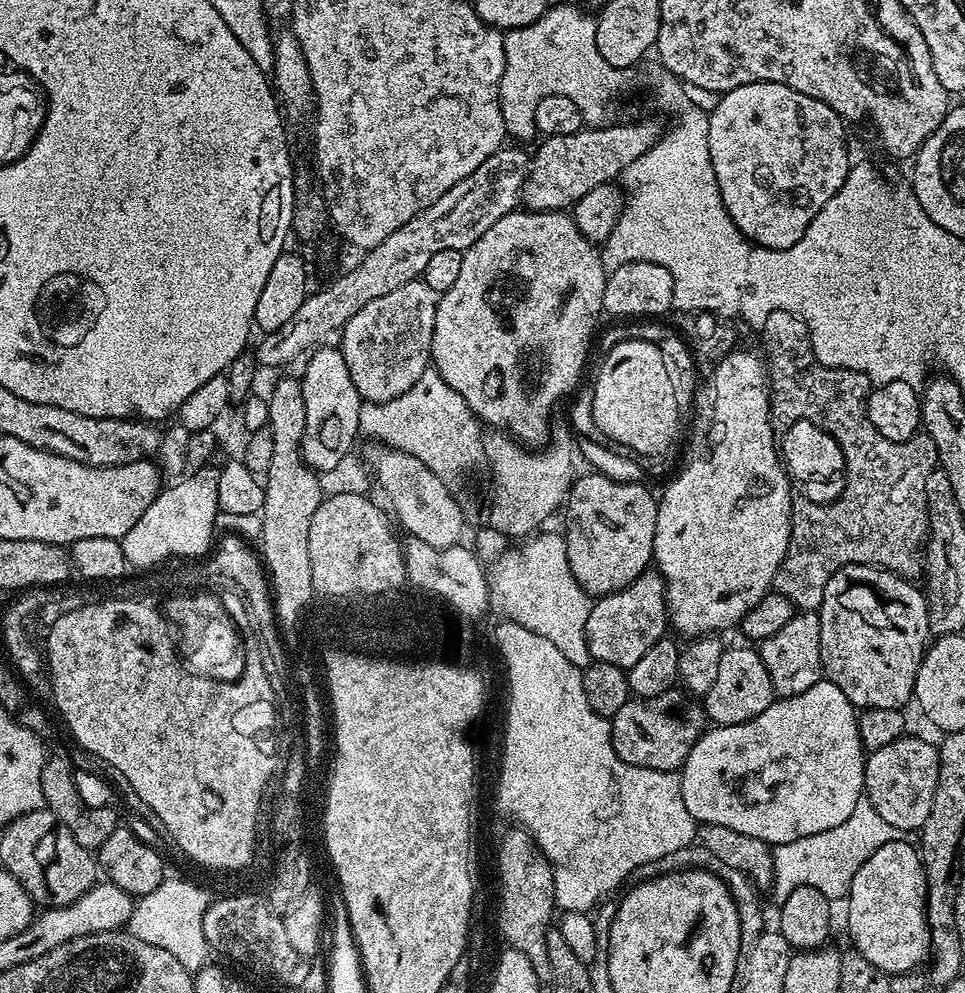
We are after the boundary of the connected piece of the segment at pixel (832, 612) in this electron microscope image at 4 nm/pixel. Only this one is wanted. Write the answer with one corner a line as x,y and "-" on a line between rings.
848,564
826,582
818,609
822,626
823,675
857,709
899,708
913,699
916,675
930,640
925,593
903,575

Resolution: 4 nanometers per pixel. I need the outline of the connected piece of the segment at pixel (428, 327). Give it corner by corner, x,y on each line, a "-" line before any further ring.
423,279
411,280
406,282
406,286
398,286
398,290
390,290
390,294
382,294
382,298
374,298
374,302
366,302
366,306
362,306
362,310
358,310
358,314
344,324
338,336
338,347
361,401
385,404
390,402
390,398
398,398
398,394
406,394
406,390
422,378
432,359
437,303
437,293
432,292

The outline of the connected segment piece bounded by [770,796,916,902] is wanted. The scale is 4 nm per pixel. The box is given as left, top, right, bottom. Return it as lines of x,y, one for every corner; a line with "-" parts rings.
863,796
854,806
850,818
846,818
841,825
821,834
794,839
793,842
778,844
772,848
773,870
770,895
776,899
776,902
782,902
790,898
790,894
794,894
798,886
808,885
826,894
829,902
843,901
852,885
854,874
861,868
862,862
870,858
874,850
880,849
886,842
913,843
915,838
915,832
902,831
892,826
890,822
885,822
868,798

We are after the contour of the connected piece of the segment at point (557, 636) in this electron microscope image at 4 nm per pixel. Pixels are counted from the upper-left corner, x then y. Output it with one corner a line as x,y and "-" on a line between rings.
559,531
543,532
525,539
521,548
509,547
495,561
496,569
493,572
491,569
488,576
490,604
493,609
505,612
507,619
526,626
526,630
542,634
542,638
558,646
565,658
583,670
593,663
586,646
586,618
590,618
593,601
572,576
563,535

